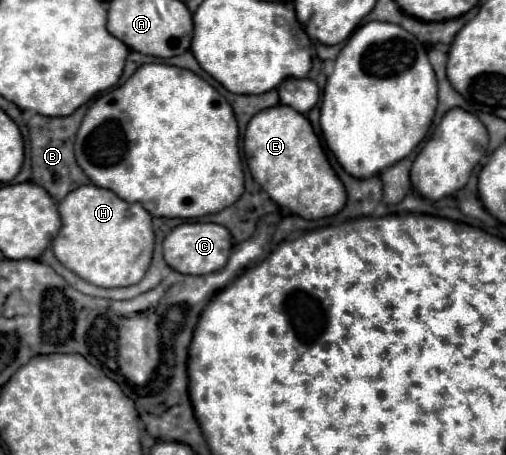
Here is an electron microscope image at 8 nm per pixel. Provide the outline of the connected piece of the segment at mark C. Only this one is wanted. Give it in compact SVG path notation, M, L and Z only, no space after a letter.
M186 222L186 224L176 226L164 238L162 248L164 248L164 260L176 272L180 272L180 274L210 274L210 272L220 270L226 264L226 260L230 256L230 248L232 248L232 236L220 224Z

